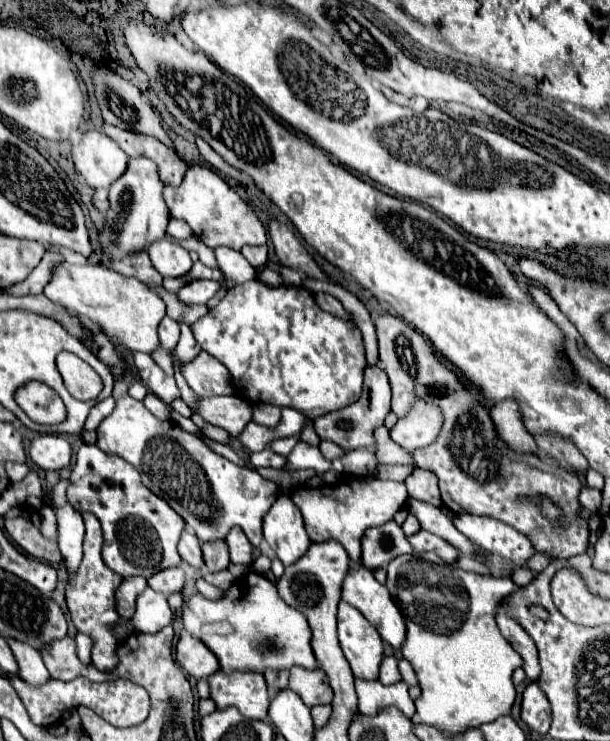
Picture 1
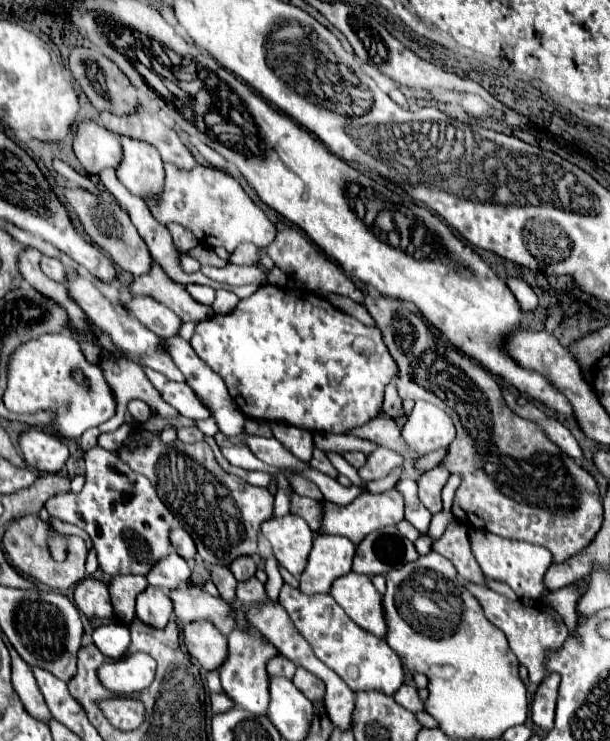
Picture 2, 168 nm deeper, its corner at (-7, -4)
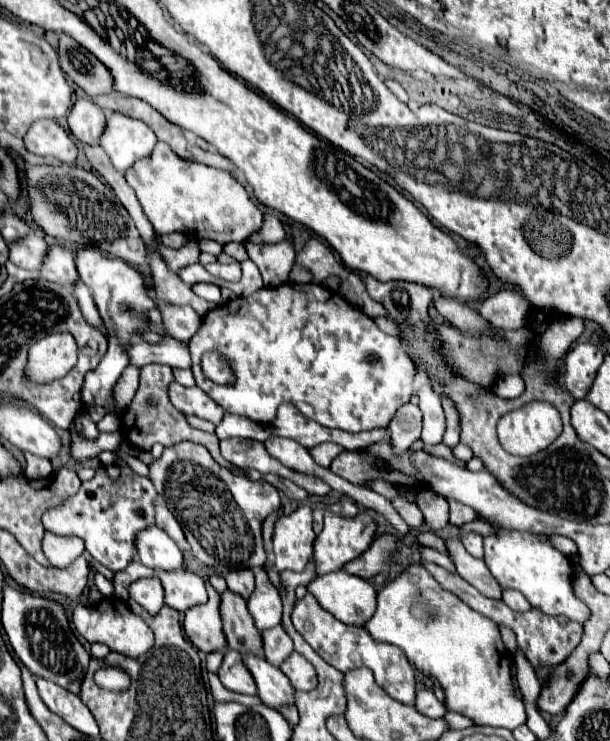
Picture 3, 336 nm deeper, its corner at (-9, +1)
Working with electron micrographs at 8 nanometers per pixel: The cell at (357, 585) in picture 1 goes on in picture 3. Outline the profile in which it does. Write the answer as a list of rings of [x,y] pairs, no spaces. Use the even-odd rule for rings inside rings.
[[[345,570],[329,572],[323,576],[313,578],[313,582],[307,586],[307,590],[319,600],[319,604],[329,610],[335,618],[339,618],[345,624],[351,626],[365,626],[365,622],[373,616],[375,606],[377,606],[377,592],[369,580],[363,580],[359,576],[353,576]]]

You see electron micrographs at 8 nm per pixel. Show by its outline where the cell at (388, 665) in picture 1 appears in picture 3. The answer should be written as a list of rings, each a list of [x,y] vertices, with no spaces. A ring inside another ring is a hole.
[[[419,690],[417,692],[417,698],[415,698],[415,708],[429,716],[429,718],[441,718],[447,710],[445,706],[435,698],[435,694],[431,690]]]

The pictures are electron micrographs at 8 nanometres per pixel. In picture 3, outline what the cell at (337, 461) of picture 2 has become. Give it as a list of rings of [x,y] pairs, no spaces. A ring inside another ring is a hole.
[[[395,498],[391,501],[393,507],[403,520],[413,529],[419,530],[423,523],[423,515],[416,503],[409,503],[403,498]]]

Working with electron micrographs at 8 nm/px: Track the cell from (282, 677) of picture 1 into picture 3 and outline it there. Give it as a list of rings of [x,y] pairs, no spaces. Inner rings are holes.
[[[275,626],[267,632],[263,632],[263,650],[265,650],[265,660],[273,666],[281,666],[289,654],[293,654],[293,640],[285,634],[281,626]]]

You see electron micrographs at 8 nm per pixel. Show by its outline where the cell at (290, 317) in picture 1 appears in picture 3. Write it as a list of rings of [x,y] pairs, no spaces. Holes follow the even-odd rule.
[[[287,282],[275,288],[261,288],[245,298],[229,300],[203,318],[201,328],[189,340],[189,350],[197,386],[223,406],[225,412],[239,414],[261,424],[269,424],[275,418],[279,404],[289,402],[305,418],[327,428],[361,432],[389,426],[395,410],[409,402],[413,394],[413,378],[417,374],[415,364],[399,338],[381,332],[363,310],[345,302],[345,298],[337,292],[313,282]],[[207,352],[217,352],[227,360],[235,376],[233,384],[215,384],[203,374],[201,358]]]

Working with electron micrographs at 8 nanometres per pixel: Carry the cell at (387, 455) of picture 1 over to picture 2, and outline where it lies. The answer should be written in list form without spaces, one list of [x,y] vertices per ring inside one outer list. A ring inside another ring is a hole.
[[[315,433],[315,447],[323,453],[347,453],[347,451],[363,451],[371,453],[371,443],[363,443],[363,439],[351,439],[351,435],[331,435],[331,433]]]

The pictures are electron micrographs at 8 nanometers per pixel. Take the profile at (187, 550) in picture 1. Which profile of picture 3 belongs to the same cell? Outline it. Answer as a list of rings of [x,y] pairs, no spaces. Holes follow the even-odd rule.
[[[157,500],[157,520],[155,522],[157,522],[157,526],[161,530],[165,530],[179,544],[181,550],[187,550],[187,540],[185,540],[185,534],[183,534],[179,522],[173,518],[173,514],[169,512],[169,508],[165,504],[161,504],[159,500]]]

